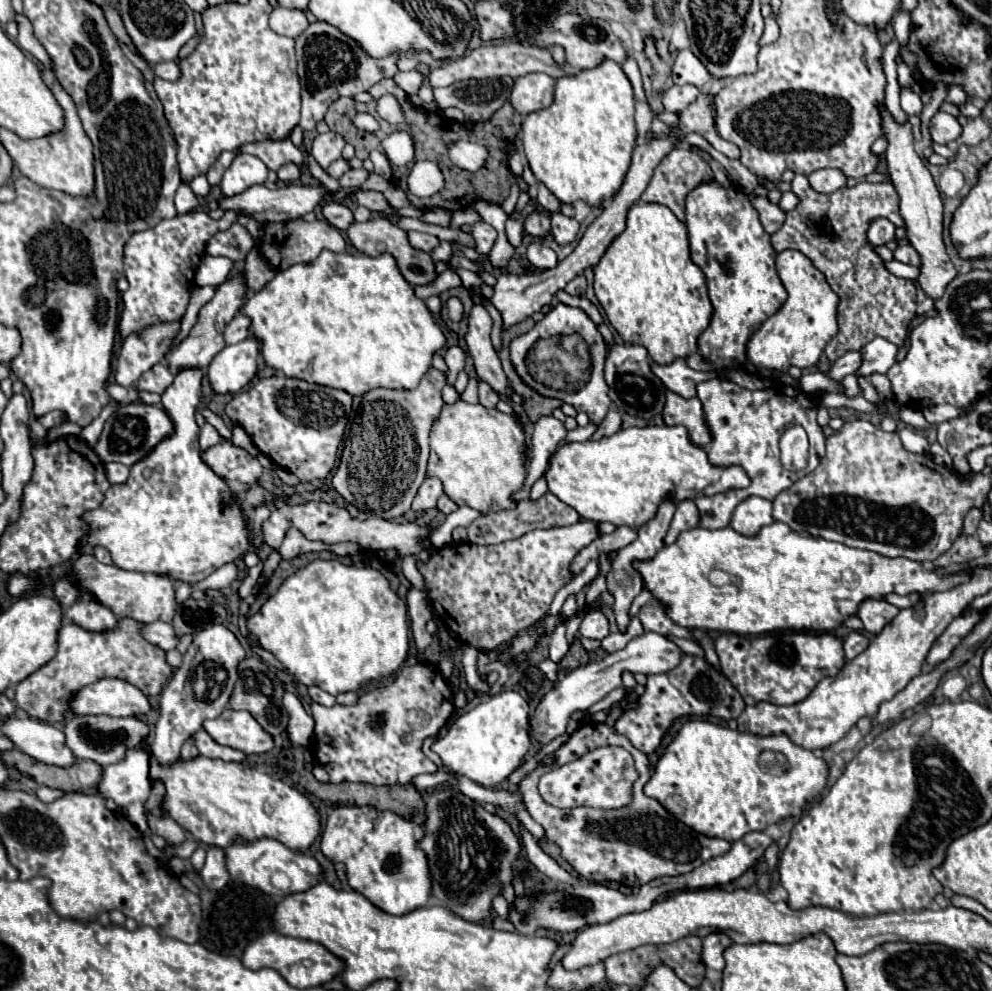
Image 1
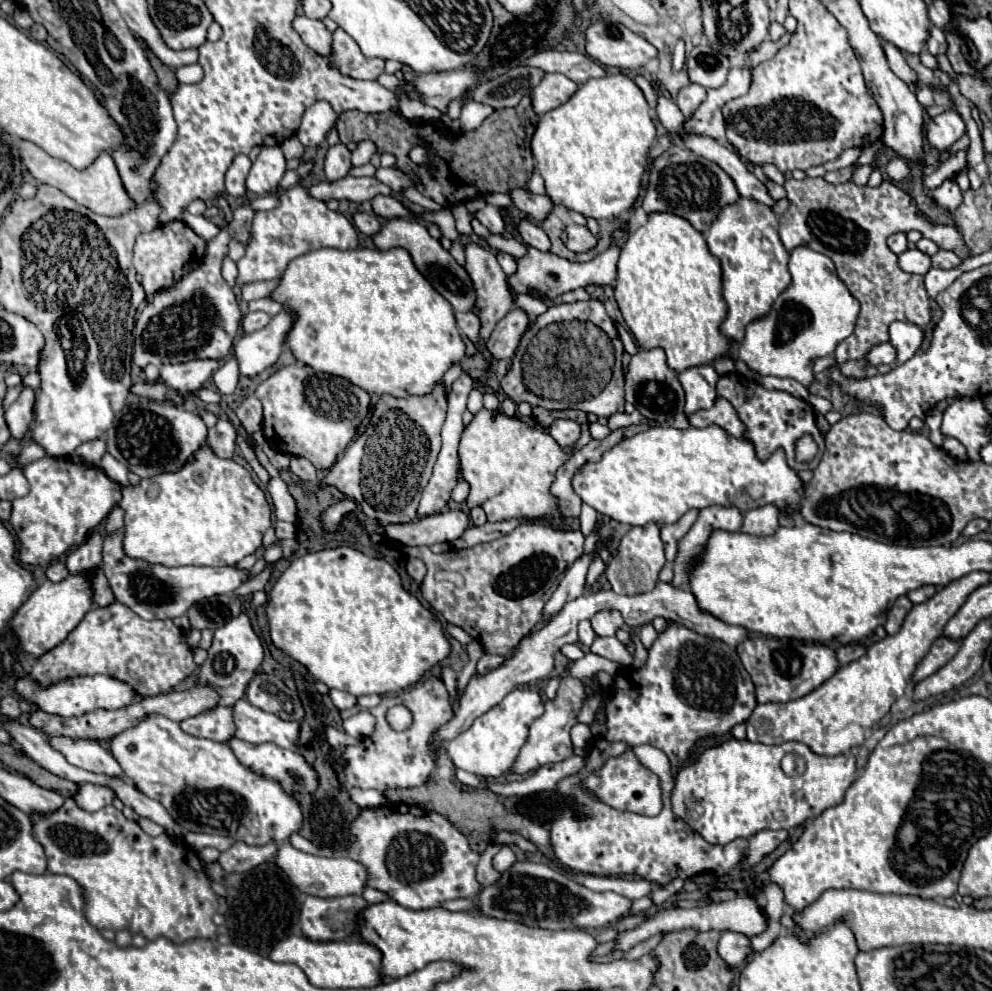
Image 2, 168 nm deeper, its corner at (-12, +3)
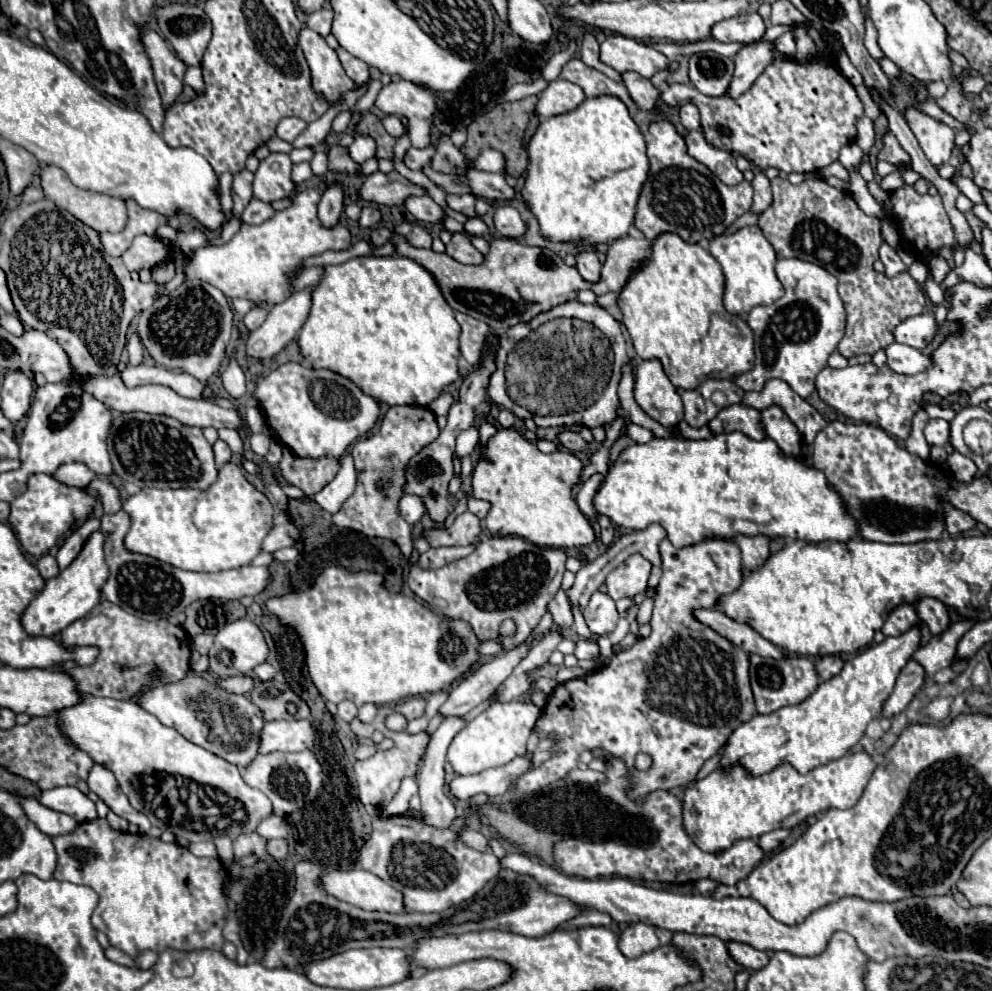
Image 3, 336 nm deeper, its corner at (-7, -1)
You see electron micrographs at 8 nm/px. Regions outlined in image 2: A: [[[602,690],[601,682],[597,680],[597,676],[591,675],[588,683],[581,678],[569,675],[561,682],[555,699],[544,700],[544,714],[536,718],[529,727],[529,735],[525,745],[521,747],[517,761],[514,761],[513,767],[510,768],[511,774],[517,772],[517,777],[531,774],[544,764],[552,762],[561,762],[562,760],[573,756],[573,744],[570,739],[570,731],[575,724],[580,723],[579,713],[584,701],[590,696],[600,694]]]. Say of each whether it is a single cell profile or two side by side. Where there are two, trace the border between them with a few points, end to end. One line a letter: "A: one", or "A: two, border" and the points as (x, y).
A: one

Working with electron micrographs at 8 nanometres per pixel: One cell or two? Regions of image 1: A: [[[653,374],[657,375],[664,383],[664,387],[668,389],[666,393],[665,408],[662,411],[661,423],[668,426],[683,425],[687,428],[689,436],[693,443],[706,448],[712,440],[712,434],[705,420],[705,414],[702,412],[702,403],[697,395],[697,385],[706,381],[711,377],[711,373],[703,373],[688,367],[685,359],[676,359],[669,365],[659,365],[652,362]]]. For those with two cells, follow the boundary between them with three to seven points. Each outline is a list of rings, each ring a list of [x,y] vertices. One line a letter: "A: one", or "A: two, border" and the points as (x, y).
A: two, border (668, 391), (675, 392), (683, 398), (695, 397)

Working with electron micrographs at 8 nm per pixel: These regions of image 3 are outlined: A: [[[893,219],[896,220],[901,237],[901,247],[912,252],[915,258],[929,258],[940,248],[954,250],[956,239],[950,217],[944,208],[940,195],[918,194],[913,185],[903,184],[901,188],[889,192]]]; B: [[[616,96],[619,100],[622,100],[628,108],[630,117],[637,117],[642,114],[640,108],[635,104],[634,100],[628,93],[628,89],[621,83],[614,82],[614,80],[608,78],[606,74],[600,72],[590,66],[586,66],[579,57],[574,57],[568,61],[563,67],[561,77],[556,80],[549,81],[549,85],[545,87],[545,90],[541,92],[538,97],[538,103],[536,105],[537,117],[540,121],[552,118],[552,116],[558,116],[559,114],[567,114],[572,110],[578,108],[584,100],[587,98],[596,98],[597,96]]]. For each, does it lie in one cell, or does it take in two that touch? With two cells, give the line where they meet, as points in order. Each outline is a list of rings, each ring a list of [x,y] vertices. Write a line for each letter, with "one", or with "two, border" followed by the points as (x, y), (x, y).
A: one
B: two, border (561, 77), (563, 76), (576, 83), (586, 96)

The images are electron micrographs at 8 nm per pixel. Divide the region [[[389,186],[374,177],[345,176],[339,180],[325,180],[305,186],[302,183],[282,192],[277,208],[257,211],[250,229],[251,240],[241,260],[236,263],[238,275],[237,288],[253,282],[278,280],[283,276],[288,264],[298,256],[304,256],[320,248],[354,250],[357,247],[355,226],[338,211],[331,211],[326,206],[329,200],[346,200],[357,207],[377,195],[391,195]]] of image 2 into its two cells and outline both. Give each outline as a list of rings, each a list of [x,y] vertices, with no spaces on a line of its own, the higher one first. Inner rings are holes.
[[[348,175],[339,180],[325,180],[306,187],[308,188],[308,194],[315,200],[324,202],[332,199],[346,200],[351,205],[355,205],[355,202],[357,202],[357,207],[360,207],[363,202],[372,200],[377,195],[391,195],[392,193],[391,188],[377,178],[356,178]]]
[[[302,183],[282,192],[277,208],[257,211],[250,229],[251,240],[241,260],[236,263],[237,288],[253,282],[278,280],[288,264],[298,256],[304,256],[320,248],[354,250],[357,247],[355,226],[338,211],[331,211],[326,202],[315,200]]]

